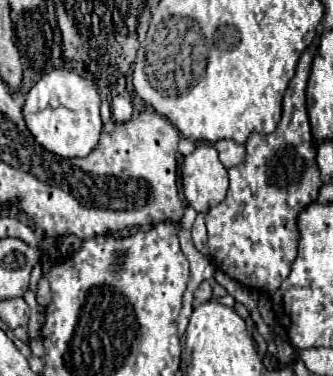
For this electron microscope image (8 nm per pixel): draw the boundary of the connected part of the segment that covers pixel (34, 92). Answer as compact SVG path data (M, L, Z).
M64 68L52 70L30 88L22 106L22 114L34 140L48 152L62 158L88 156L96 148L102 132L98 88Z

